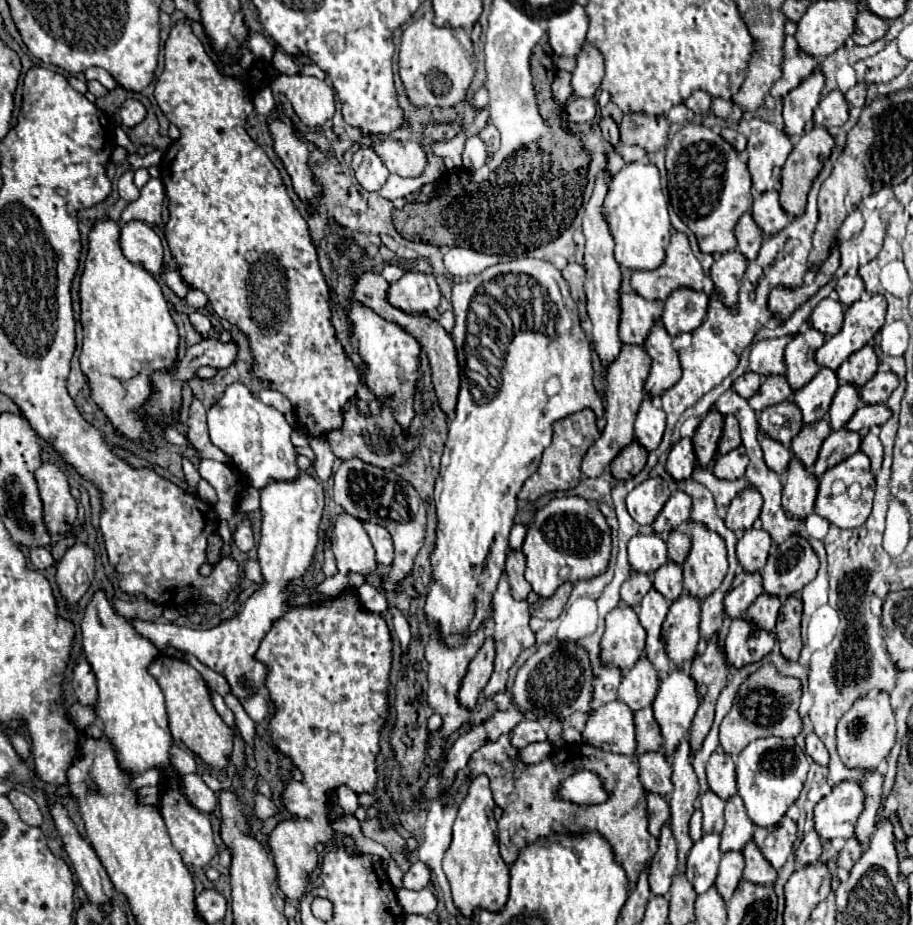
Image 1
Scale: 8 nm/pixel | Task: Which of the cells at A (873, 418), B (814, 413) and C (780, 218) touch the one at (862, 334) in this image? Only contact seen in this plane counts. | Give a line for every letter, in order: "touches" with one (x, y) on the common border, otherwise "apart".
A: apart
B: touches (828, 368)
C: apart

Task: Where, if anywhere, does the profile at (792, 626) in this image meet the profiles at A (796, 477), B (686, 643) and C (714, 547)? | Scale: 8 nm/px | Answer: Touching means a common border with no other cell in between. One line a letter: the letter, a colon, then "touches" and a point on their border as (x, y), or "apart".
A: apart
B: apart
C: apart

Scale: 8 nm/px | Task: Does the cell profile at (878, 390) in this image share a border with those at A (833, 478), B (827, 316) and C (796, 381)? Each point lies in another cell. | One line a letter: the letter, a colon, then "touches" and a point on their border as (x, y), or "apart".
A: apart
B: apart
C: apart

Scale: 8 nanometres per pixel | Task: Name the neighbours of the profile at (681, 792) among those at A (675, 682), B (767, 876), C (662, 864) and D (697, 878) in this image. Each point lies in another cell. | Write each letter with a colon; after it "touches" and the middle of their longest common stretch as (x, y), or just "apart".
A: touches (677, 746)
B: apart
C: touches (675, 841)
D: touches (688, 853)

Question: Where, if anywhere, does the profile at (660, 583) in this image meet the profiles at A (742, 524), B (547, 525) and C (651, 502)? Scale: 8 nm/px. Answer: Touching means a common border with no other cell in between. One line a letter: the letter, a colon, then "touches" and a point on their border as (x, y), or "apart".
A: apart
B: apart
C: apart

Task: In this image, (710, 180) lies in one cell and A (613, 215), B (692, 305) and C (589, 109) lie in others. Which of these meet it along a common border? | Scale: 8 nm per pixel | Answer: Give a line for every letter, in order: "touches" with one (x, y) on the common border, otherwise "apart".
A: touches (667, 198)
B: apart
C: apart

